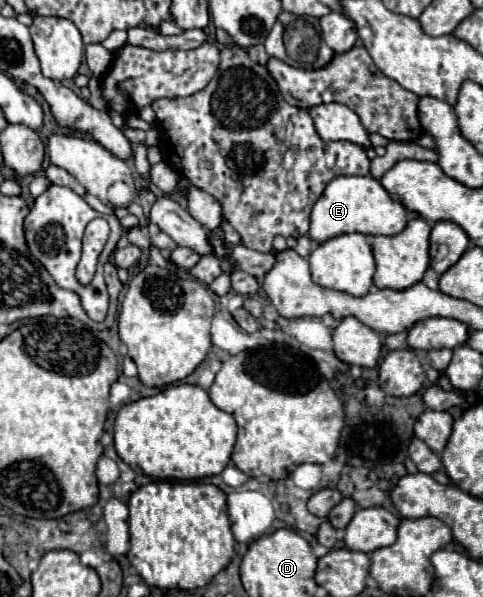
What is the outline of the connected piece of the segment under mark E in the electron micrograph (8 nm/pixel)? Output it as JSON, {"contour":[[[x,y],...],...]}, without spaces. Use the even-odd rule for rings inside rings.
{"contour":[[[337,176],[323,190],[311,210],[311,226],[307,236],[321,244],[339,234],[359,232],[367,236],[393,236],[407,224],[407,210],[401,202],[391,200],[379,180],[373,176]]]}

